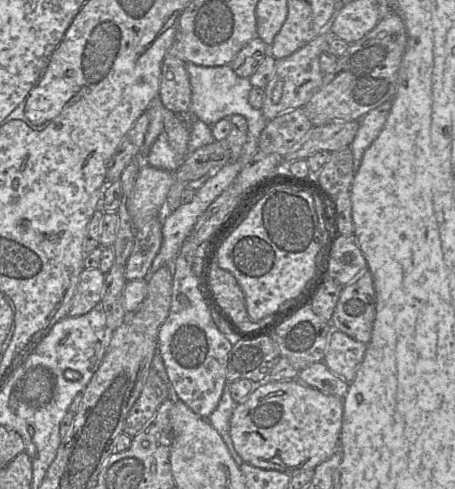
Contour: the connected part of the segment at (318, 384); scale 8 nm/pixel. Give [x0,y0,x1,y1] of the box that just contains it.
[300,362,349,398]

